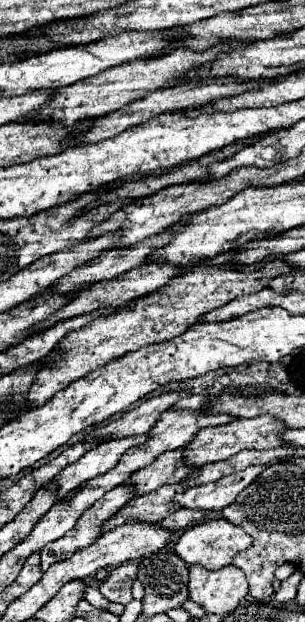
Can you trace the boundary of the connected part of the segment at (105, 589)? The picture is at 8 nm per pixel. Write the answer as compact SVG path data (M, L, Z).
M122 564L118 568L114 568L106 580L100 582L98 590L100 594L110 600L110 602L118 602L118 604L128 604L132 600L132 584L136 580L138 574L138 564Z

